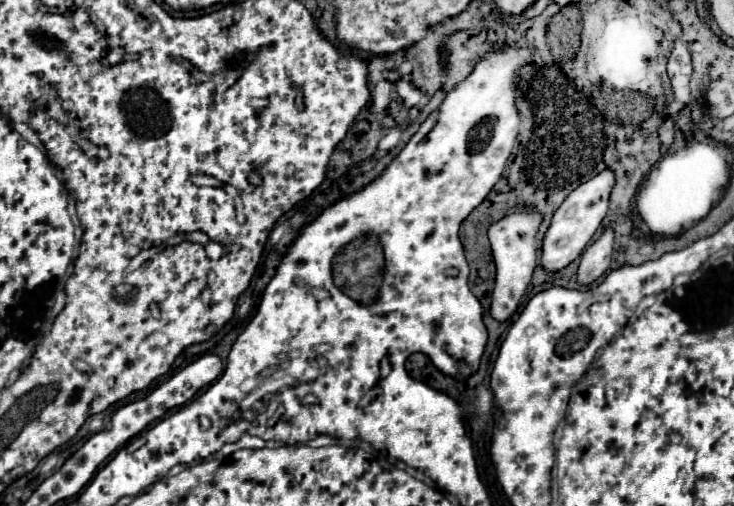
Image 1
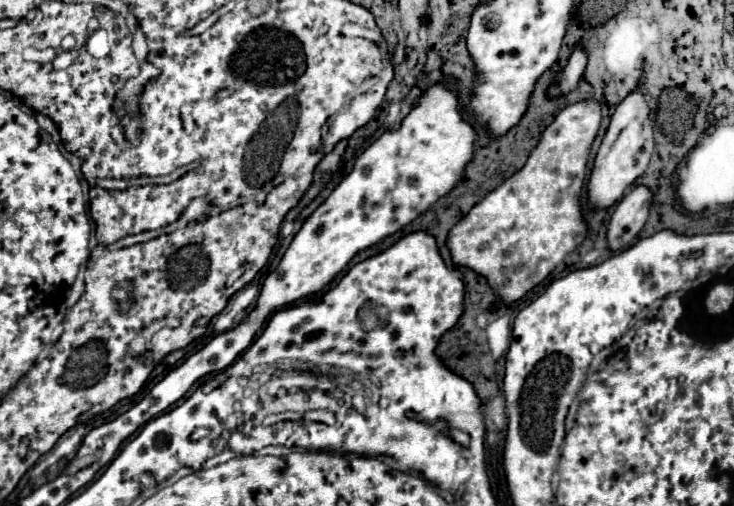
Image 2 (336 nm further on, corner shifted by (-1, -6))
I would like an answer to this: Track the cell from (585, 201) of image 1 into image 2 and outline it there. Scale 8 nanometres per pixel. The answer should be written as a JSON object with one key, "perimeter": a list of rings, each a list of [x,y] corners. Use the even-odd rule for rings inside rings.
{"perimeter":[[[642,81],[640,87],[616,107],[616,113],[612,115],[608,131],[596,153],[594,167],[588,179],[588,207],[590,209],[598,211],[598,209],[612,207],[616,201],[622,199],[626,189],[646,171],[650,155],[654,151],[654,137],[652,137],[648,115],[650,115],[650,109],[644,101],[644,81]]]}

